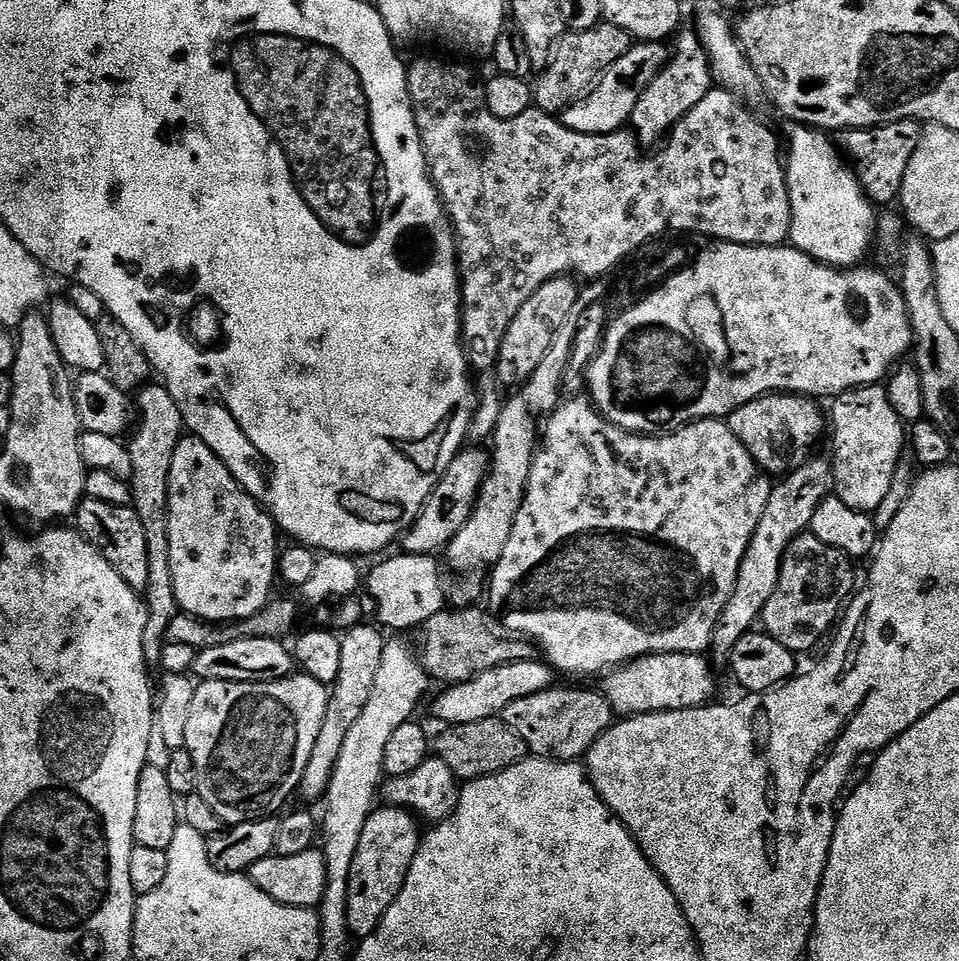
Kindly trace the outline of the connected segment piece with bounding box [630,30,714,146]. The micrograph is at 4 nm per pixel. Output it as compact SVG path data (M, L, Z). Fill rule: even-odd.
M680 30L671 41L671 52L664 67L656 73L656 77L642 90L638 103L632 111L631 131L644 146L656 146L671 132L672 127L684 117L714 87L712 67L708 61L702 42L696 37L695 31ZM676 40L676 41L675 41ZM673 43L673 44L672 44ZM652 144L652 145L648 145Z

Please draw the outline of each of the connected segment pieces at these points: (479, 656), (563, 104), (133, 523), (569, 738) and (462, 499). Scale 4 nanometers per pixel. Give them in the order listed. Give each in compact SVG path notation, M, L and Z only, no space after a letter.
M469 606L443 610L422 625L424 641L418 644L418 655L433 681L441 680L444 686L461 684L486 670L494 670L510 662L530 660L537 655L538 649L533 641L515 634L499 636L488 621L489 613L479 612L478 609Z
M607 22L595 24L590 30L581 32L565 31L564 37L553 48L547 66L535 77L535 107L542 112L556 114L567 108L572 101L581 99L607 68L614 66L622 54L632 49L633 43L634 38L629 32Z
M85 498L76 507L74 524L80 535L100 551L106 558L106 562L110 562L110 566L114 570L118 570L118 574L122 574L122 578L132 587L133 592L142 594L146 590L146 586L150 582L150 554L146 550L146 530L142 526L142 518L138 518L135 508L110 506L110 502L98 502Z
M553 686L542 690L538 694L530 694L526 698L518 698L510 702L502 713L506 726L510 726L526 742L529 753L533 757L546 760L562 760L576 762L587 757L588 751L595 744L596 739L614 723L614 713L611 703L600 690L591 692L588 688L559 688Z
M469 447L462 450L450 462L446 474L438 482L436 489L428 496L420 516L414 521L402 537L403 551L410 555L428 555L447 549L449 542L458 534L470 518L473 506L476 505L476 496L484 485L484 477L488 474L490 456L487 451L480 448Z

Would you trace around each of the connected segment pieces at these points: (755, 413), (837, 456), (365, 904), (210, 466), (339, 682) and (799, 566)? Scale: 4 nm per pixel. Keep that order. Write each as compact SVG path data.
M769 394L759 396L756 400L746 402L732 415L727 417L726 423L733 434L750 450L756 459L759 469L780 478L792 471L798 464L809 459L816 439L826 432L826 416L820 413L815 399L795 394Z
M884 386L851 388L831 401L830 436L832 432L832 483L834 495L850 510L871 513L886 498L894 474L906 448L905 421L894 414Z
M382 806L368 816L347 884L347 926L353 937L364 939L372 934L401 892L422 839L418 826L419 819L404 808Z
M191 434L181 438L174 450L174 462L170 462L168 533L170 574L176 607L181 613L211 625L227 626L256 615L273 599L272 587L278 584L278 561L282 551L282 544L276 541L277 526L259 502L232 477L218 454Z
M360 622L357 626L349 627L341 637L338 676L331 685L326 715L322 718L322 727L318 730L313 753L310 754L298 789L299 795L302 794L306 800L316 800L319 797L321 799L327 793L333 768L342 752L342 745L350 734L350 728L362 714L362 708L366 706L373 690L375 675L378 674L379 663L386 646L386 636L366 623Z
M811 530L796 536L782 558L778 586L774 586L774 594L770 594L770 602L764 607L763 631L797 654L810 651L827 634L828 627L837 623L853 591L856 576L852 564L847 554L826 546Z

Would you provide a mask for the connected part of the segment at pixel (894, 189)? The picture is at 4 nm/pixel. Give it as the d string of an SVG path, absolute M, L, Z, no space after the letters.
M899 120L893 124L880 124L877 128L854 128L839 133L839 147L850 161L860 179L861 188L873 205L881 206L891 200L893 203L899 197L902 178L906 178L906 166L910 166L910 158L914 158L921 131L917 121Z

